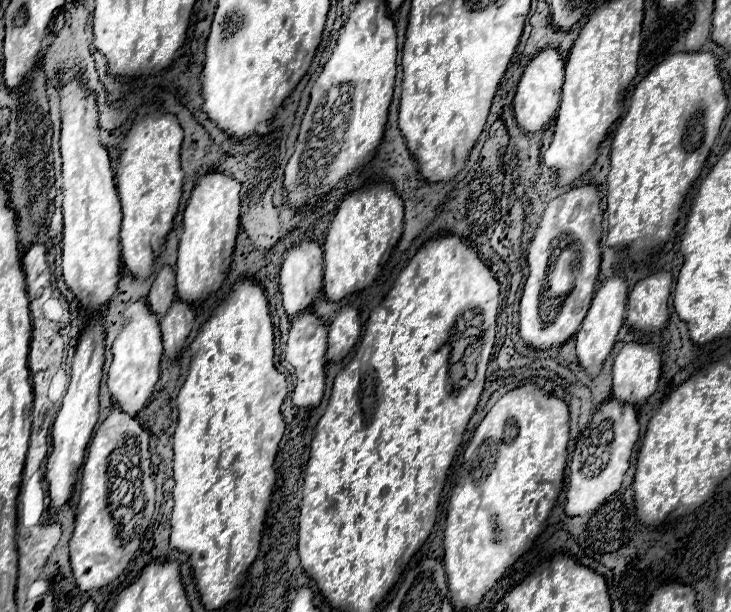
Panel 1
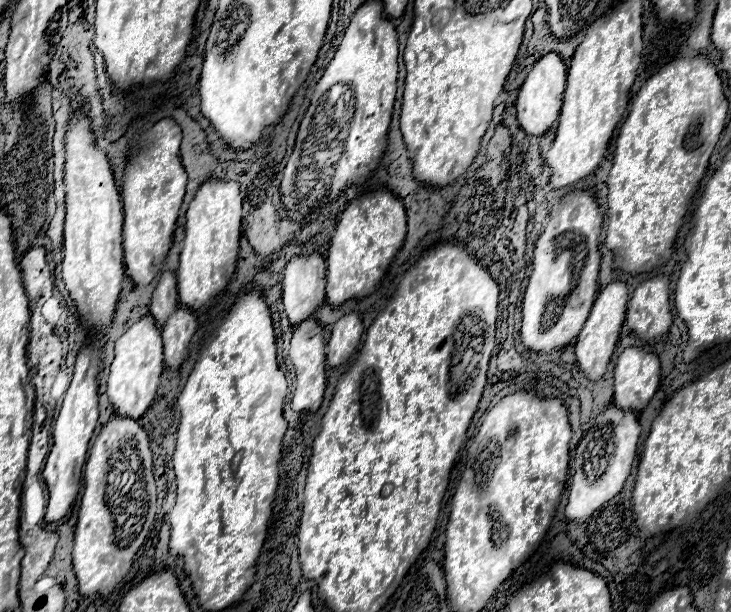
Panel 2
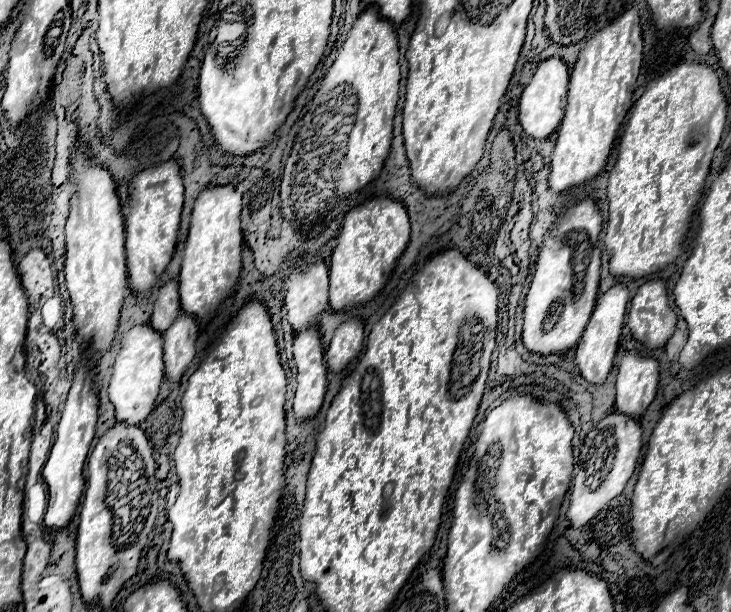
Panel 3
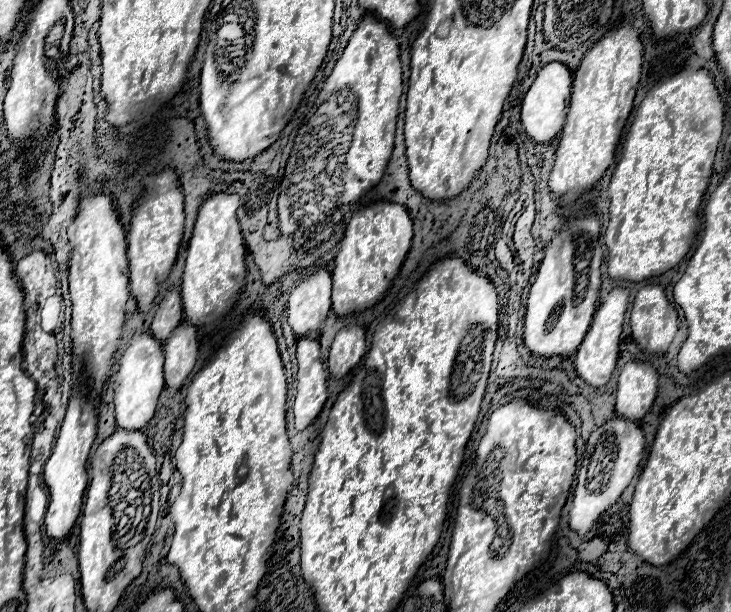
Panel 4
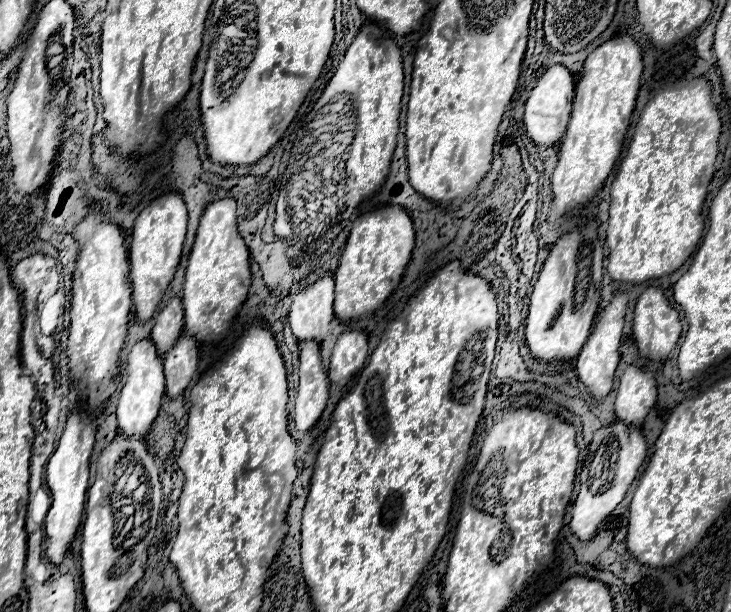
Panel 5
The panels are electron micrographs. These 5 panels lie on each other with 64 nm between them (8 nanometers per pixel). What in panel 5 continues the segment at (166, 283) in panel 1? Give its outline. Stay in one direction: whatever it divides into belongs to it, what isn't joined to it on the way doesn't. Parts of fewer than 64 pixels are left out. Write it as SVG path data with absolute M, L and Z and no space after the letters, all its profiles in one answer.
M174 296L156 316L156 324L152 328L152 340L158 346L160 356L166 354L166 350L170 350L170 346L174 344L174 338L178 338L178 334L182 332L184 326L184 310L182 310L182 302L178 296Z

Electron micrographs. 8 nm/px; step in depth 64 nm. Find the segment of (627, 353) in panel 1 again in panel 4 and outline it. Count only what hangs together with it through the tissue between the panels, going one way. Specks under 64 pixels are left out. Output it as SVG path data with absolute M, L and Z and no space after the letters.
M630 360L618 378L616 414L628 420L640 420L650 410L658 390L658 372L650 362Z

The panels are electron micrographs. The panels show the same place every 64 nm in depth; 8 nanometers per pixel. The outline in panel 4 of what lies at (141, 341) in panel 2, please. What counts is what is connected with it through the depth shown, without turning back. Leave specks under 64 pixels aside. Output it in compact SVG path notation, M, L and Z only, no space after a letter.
M134 332L128 348L118 360L118 372L114 376L114 404L116 404L116 424L124 430L140 430L154 416L158 406L158 396L164 388L164 350L162 342L150 332Z

